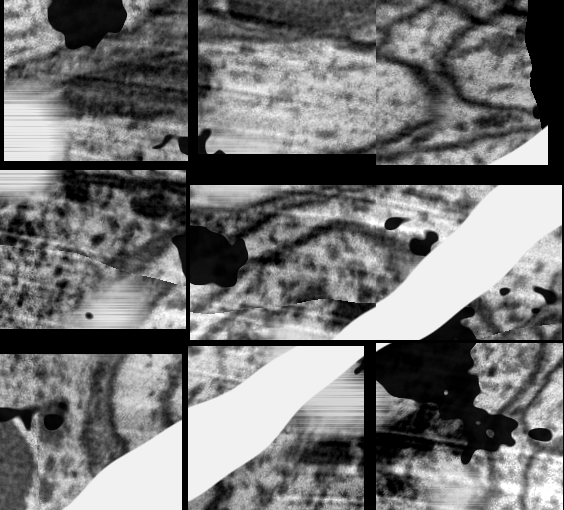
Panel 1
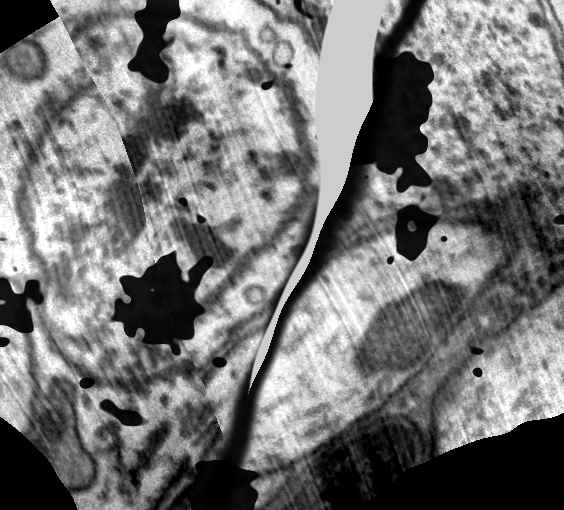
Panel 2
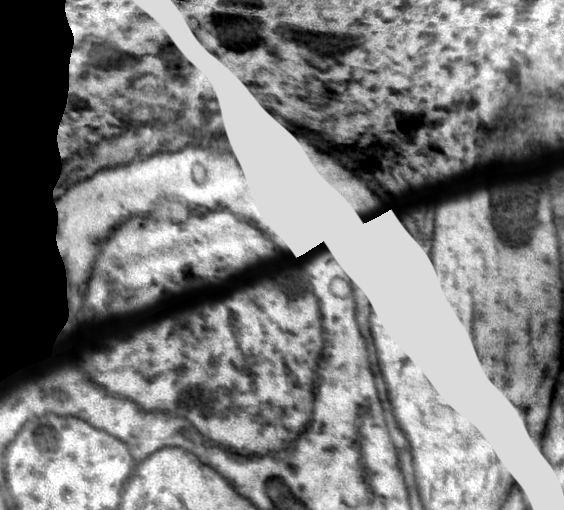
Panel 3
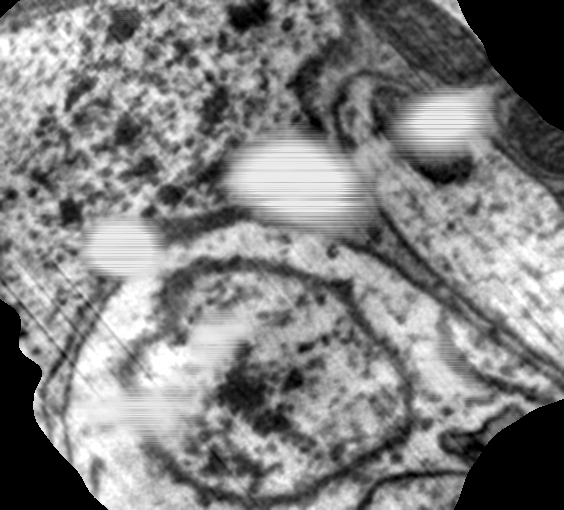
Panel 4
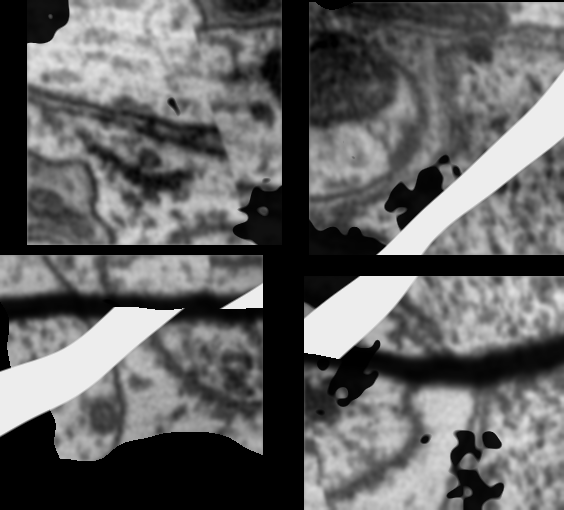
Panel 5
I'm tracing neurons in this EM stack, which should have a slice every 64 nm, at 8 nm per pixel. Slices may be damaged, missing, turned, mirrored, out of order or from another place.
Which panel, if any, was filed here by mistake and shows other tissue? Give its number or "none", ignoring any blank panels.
none

